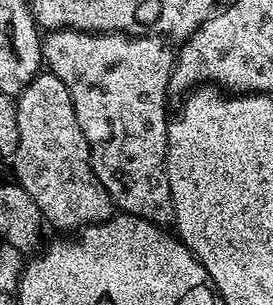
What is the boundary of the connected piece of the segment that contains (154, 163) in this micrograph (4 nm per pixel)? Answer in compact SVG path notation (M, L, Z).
M52 31L42 40L42 58L49 74L60 77L72 97L72 105L76 109L76 121L80 121L80 129L88 141L90 150L90 164L94 170L95 177L104 185L104 189L110 195L110 202L119 212L127 215L135 215L141 219L146 219L149 223L166 225L174 218L174 206L172 205L172 193L168 185L166 176L166 129L168 126L168 111L166 115L166 99L170 89L170 74L174 68L176 58L173 50L169 51L165 47L163 40L158 37L131 37L129 35L119 35L117 33L91 33L88 31Z

